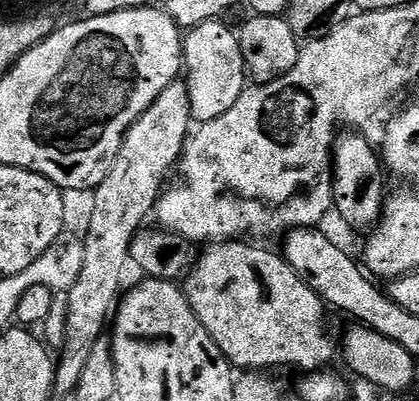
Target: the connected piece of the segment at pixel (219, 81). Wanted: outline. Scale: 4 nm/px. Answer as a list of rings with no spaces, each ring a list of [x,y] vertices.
[[[222,20],[199,24],[184,38],[184,81],[190,97],[190,113],[195,123],[216,120],[236,104],[248,85],[246,57],[242,55],[242,44]]]

